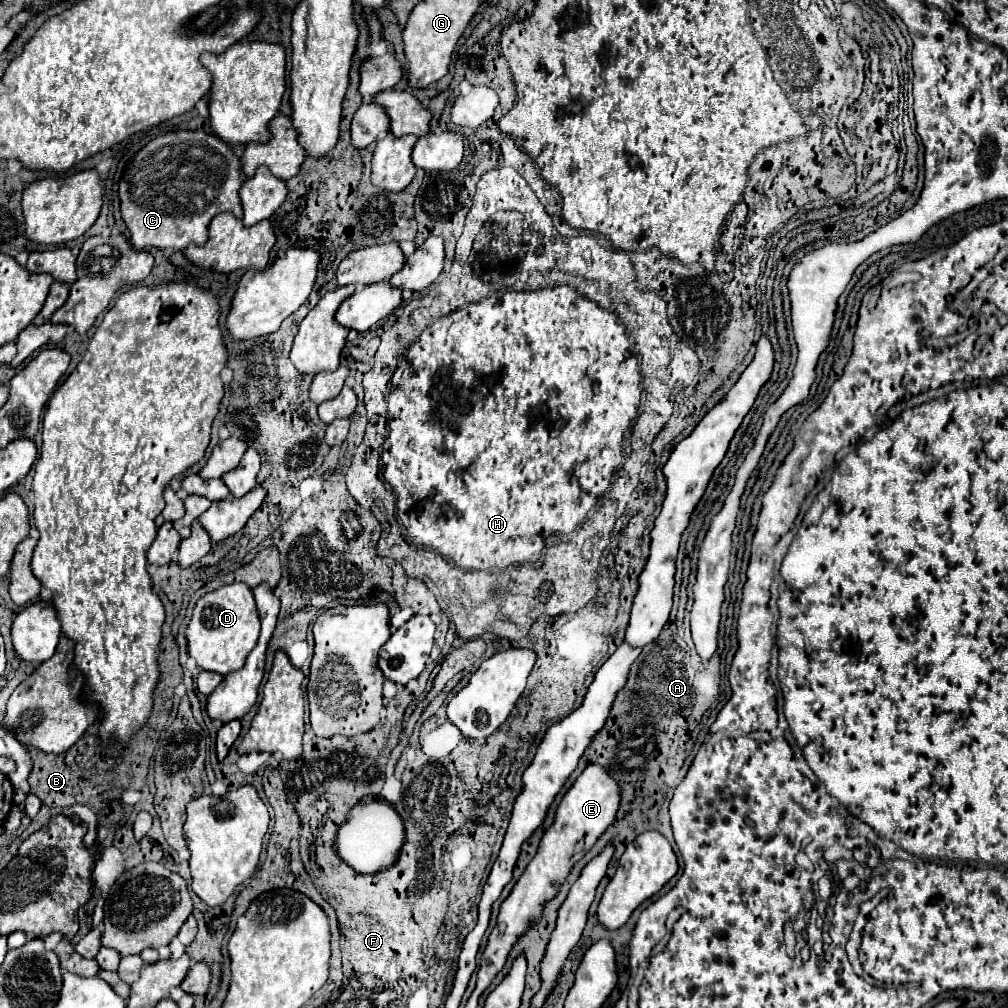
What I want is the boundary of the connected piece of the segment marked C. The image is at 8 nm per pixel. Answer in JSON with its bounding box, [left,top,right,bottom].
[119,131,243,251]

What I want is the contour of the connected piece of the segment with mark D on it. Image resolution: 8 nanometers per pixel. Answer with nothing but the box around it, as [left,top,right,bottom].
[187,583,261,675]

